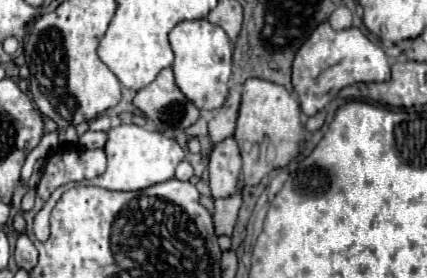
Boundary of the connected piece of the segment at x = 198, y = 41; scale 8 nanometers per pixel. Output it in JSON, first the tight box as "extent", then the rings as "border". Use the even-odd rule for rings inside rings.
{"extent":[170,19,232,109],"border":[[[208,19],[182,21],[170,31],[170,45],[174,49],[174,77],[178,89],[198,109],[220,109],[228,95],[228,83],[232,75],[232,43],[222,27]]]}

